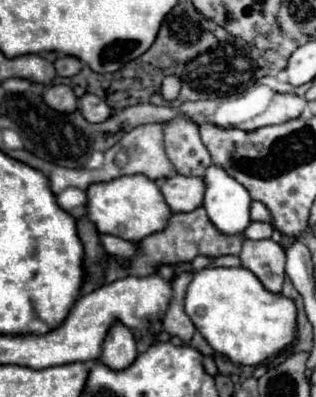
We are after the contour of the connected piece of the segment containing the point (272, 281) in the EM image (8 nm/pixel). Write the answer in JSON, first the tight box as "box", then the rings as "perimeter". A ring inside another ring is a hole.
{"box":[241,240,285,292],"perimeter":[[[243,240],[241,266],[251,270],[267,290],[281,292],[285,280],[285,250],[273,240]]]}

